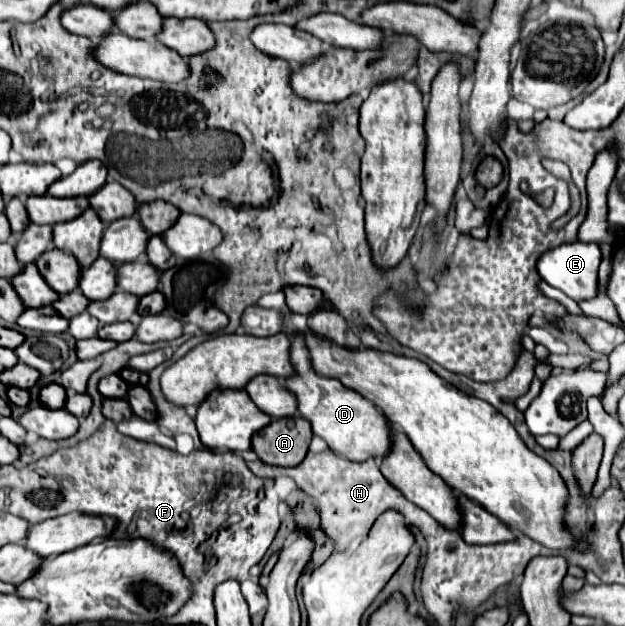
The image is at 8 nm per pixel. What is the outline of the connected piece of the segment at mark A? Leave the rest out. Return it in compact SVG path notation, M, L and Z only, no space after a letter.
M277 418L253 436L253 450L267 464L297 466L307 454L311 436L311 424L305 418Z

